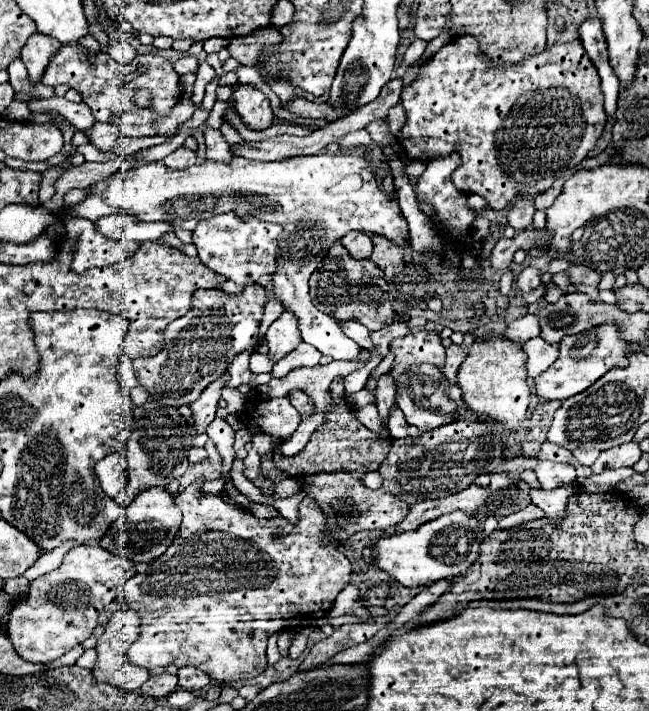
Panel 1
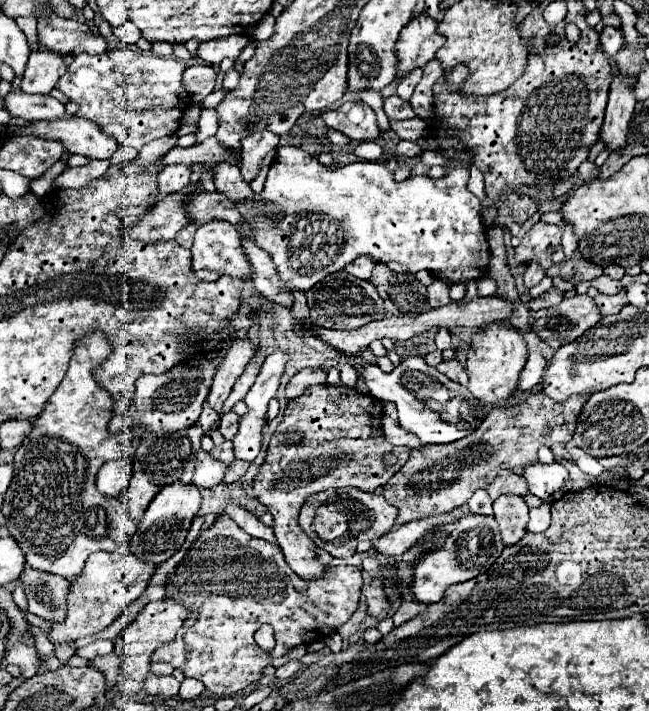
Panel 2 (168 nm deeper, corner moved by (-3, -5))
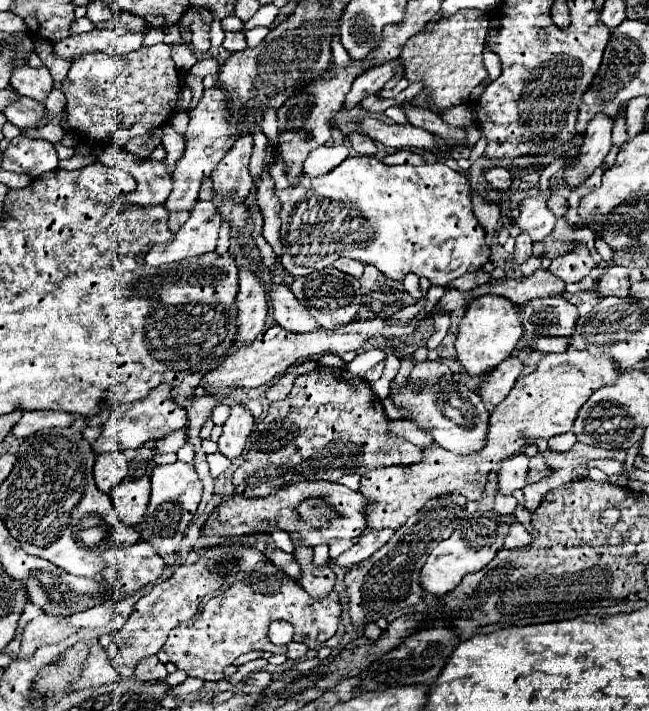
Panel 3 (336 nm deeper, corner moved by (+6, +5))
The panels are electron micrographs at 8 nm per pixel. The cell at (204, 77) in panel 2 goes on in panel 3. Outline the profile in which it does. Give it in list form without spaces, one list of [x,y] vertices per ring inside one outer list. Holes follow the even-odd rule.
[[[214,58],[200,60],[200,62],[196,62],[196,64],[190,68],[190,74],[200,76],[200,78],[204,78],[204,76],[208,76],[208,74],[218,74],[218,72],[220,72],[220,64],[218,64],[218,60],[214,60]]]

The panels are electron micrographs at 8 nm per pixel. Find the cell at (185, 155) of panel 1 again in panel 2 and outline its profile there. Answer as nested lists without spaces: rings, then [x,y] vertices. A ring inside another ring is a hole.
[[[173,164],[173,166],[165,166],[159,172],[159,190],[165,194],[177,192],[177,190],[181,192],[189,184],[191,184],[191,166]]]

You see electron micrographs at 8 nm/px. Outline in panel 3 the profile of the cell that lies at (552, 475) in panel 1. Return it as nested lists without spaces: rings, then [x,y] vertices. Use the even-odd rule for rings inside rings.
[[[516,454],[502,462],[502,468],[498,470],[498,484],[500,492],[510,496],[514,490],[520,490],[526,486],[526,474],[528,474],[528,458],[524,454]]]

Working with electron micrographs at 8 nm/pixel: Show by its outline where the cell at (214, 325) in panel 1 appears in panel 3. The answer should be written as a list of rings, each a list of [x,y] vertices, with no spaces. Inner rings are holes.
[[[162,384],[160,388],[154,388],[144,400],[122,404],[116,412],[112,412],[102,434],[92,442],[92,450],[94,454],[106,454],[106,452],[116,452],[116,450],[120,452],[136,450],[144,446],[146,442],[164,438],[184,426],[186,426],[186,410],[172,400],[172,388]]]

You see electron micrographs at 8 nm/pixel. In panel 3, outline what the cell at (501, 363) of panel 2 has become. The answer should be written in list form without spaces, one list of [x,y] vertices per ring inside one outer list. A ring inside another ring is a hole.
[[[484,294],[472,298],[458,326],[458,336],[456,336],[458,360],[470,376],[486,376],[496,364],[500,364],[514,352],[522,332],[524,330],[520,322],[520,310],[508,298],[496,294]]]

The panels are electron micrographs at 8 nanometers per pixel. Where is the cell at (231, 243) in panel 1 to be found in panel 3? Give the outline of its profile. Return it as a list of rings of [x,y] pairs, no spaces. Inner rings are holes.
[[[198,202],[190,210],[190,218],[176,232],[174,240],[170,244],[154,246],[146,254],[146,262],[158,268],[162,264],[172,264],[188,256],[214,252],[220,224],[222,224],[220,212],[212,202]]]

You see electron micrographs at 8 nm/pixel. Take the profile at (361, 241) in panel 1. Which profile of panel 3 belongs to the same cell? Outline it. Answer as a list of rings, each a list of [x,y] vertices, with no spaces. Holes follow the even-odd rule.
[[[340,258],[340,260],[336,260],[336,262],[334,262],[334,268],[338,268],[338,270],[344,272],[344,274],[350,274],[350,276],[354,276],[354,278],[360,278],[362,272],[364,272],[364,266],[362,266],[360,262],[356,262],[356,260],[350,260],[350,258]]]

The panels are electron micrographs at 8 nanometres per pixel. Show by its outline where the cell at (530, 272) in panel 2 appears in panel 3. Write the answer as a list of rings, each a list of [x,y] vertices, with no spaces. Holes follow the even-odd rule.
[[[522,232],[522,234],[516,238],[514,260],[516,260],[518,264],[522,264],[522,262],[526,262],[530,256],[532,256],[532,238],[530,238],[526,232]]]

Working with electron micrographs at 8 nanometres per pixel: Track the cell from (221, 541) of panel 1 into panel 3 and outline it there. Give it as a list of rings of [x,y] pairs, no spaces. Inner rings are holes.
[[[218,548],[216,554],[220,556],[220,566],[228,568],[232,576],[220,588],[218,598],[210,599],[193,619],[170,632],[162,648],[170,656],[170,662],[188,676],[216,682],[224,678],[224,668],[240,654],[252,650],[286,654],[286,646],[274,646],[268,640],[268,626],[274,620],[290,622],[294,626],[294,642],[304,642],[310,650],[320,648],[336,634],[342,612],[336,592],[330,592],[324,600],[312,600],[300,584],[290,580],[256,548]]]

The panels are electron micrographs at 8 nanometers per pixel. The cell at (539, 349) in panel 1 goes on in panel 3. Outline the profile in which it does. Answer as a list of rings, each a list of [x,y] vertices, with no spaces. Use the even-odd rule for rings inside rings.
[[[510,356],[508,360],[500,362],[476,390],[482,402],[498,406],[512,390],[520,372],[522,372],[522,362],[516,356]]]

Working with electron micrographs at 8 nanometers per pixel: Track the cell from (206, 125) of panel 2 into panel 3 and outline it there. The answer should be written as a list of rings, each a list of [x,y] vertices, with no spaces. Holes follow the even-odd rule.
[[[166,124],[166,126],[162,128],[162,132],[164,132],[162,146],[164,146],[164,152],[166,152],[164,162],[166,162],[166,166],[168,166],[168,174],[172,174],[172,172],[174,172],[174,166],[176,166],[176,162],[178,162],[178,158],[180,158],[182,152],[184,152],[184,136],[180,136],[180,134],[174,130],[172,124]]]

